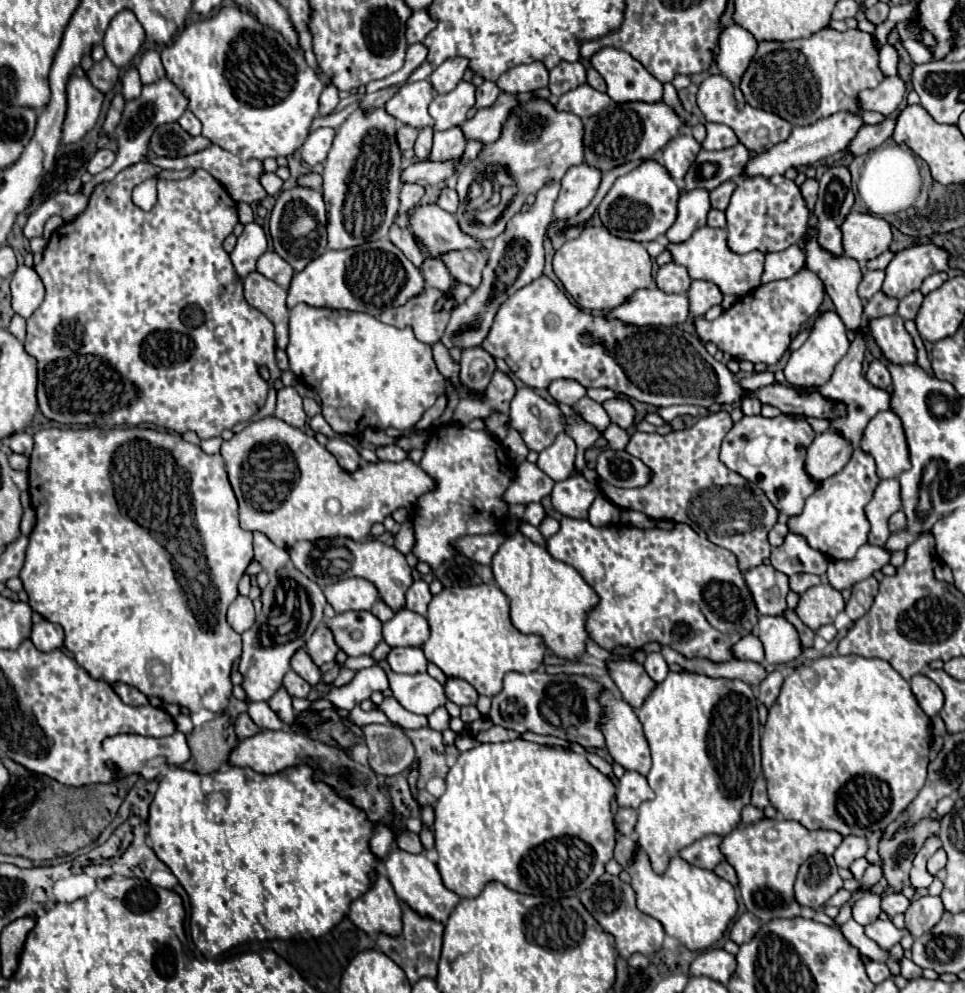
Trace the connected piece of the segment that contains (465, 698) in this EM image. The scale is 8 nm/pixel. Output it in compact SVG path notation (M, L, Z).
M447 678L443 688L445 688L447 700L455 702L457 706L465 706L465 704L475 704L477 702L475 688L469 682L461 680L461 678Z

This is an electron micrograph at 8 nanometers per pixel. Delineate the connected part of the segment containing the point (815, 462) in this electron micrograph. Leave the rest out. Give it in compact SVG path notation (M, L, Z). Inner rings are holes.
M827 430L815 436L811 446L807 448L805 472L813 482L823 482L847 464L851 452L853 448L849 448L849 442L843 436L837 436L837 432Z

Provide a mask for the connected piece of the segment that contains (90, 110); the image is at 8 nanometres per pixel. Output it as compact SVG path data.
M71 76L67 84L67 116L63 124L63 140L67 144L81 140L97 122L105 96L89 78Z

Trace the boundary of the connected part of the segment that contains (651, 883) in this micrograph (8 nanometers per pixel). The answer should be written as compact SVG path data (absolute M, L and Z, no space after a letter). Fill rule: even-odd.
M637 850L633 862L627 866L631 876L631 886L637 894L637 906L641 912L659 920L667 936L677 938L689 950L705 950L719 942L737 914L737 894L735 888L721 880L713 870L703 870L687 864L679 856L669 860L663 874L653 872L651 860L643 850Z

